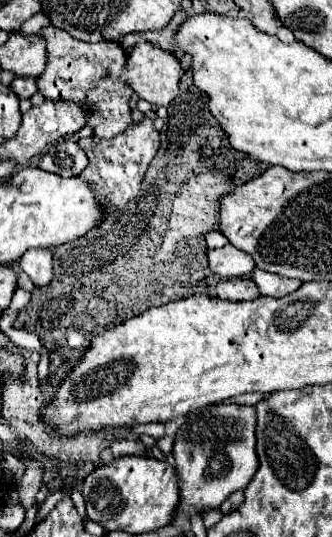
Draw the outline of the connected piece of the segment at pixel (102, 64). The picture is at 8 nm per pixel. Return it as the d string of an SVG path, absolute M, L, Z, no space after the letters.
M57 27L41 29L41 37L47 39L49 61L43 75L37 77L39 91L47 99L71 99L91 103L93 117L87 121L87 125L95 129L97 137L111 139L123 133L133 123L129 107L133 89L121 81L121 73L127 63L127 53L123 51L123 47L117 41L105 39L97 43L85 43Z

